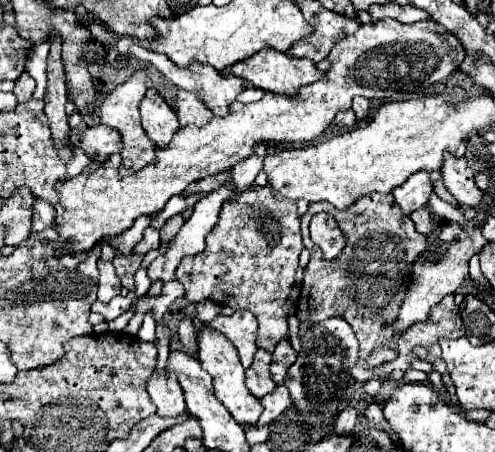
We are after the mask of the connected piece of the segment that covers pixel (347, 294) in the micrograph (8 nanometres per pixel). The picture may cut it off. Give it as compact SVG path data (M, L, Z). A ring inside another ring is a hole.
M372 193L368 197L362 197L358 203L354 203L344 211L338 211L324 201L312 203L308 207L308 213L302 217L302 239L304 247L310 249L310 263L304 269L304 281L296 305L300 339L304 337L306 329L310 329L314 323L330 319L334 315L346 319L352 325L360 343L358 367L363 368L350 370L350 375L356 381L366 382L379 378L383 380L393 371L408 371L410 363L414 361L412 349L416 345L424 345L432 355L440 357L438 347L440 337L444 339L464 337L462 319L454 303L454 295L448 295L438 305L434 305L434 309L430 311L430 321L410 325L410 329L406 329L402 335L396 335L392 331L392 325L398 317L398 309L402 305L402 297L406 295L406 289L410 285L410 265L414 265L414 261L426 249L426 237L416 233L412 219L402 213L402 209L398 207L398 203L390 193ZM320 211L334 215L338 227L342 227L342 233L346 233L346 249L334 261L326 261L322 257L322 251L312 243L308 235L310 219ZM378 345L388 345L396 349L398 359L374 369L366 369L364 366L366 357Z

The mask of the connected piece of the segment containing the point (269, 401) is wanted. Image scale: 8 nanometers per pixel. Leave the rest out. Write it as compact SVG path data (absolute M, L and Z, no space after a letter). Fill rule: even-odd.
M284 383L276 385L274 393L264 396L260 402L263 404L264 410L258 420L258 423L254 426L248 424L244 425L243 429L245 431L267 426L269 423L274 421L280 413L284 413L286 409L290 409L290 407L292 407L292 399L290 399L290 393L288 393L288 389L286 389L286 385L284 385Z

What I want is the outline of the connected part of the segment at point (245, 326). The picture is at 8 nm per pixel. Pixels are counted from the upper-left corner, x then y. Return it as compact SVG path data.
M236 311L228 317L218 315L212 321L204 323L206 327L222 333L228 341L234 343L240 363L244 369L248 369L252 365L252 357L256 353L256 331L258 331L258 323L256 317L250 311Z

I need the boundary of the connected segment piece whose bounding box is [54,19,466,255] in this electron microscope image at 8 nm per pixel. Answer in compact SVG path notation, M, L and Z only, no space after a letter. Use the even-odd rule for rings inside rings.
M382 19L362 25L354 35L348 35L334 45L328 55L332 69L326 77L302 87L296 97L266 93L258 103L230 105L226 117L214 117L204 127L180 127L174 141L170 141L170 147L156 151L158 163L148 165L130 177L120 179L118 171L122 157L114 155L94 173L84 171L66 181L58 181L56 189L60 201L54 207L58 241L54 255L90 251L100 239L124 233L140 215L152 215L158 209L164 209L166 201L174 195L182 195L190 183L234 167L260 143L316 139L334 121L336 113L350 109L356 95L378 101L390 97L392 101L418 97L422 89L438 85L456 73L464 57L458 37L446 29L438 29L434 21L404 25L394 19ZM440 35L446 35L446 41L442 41Z

